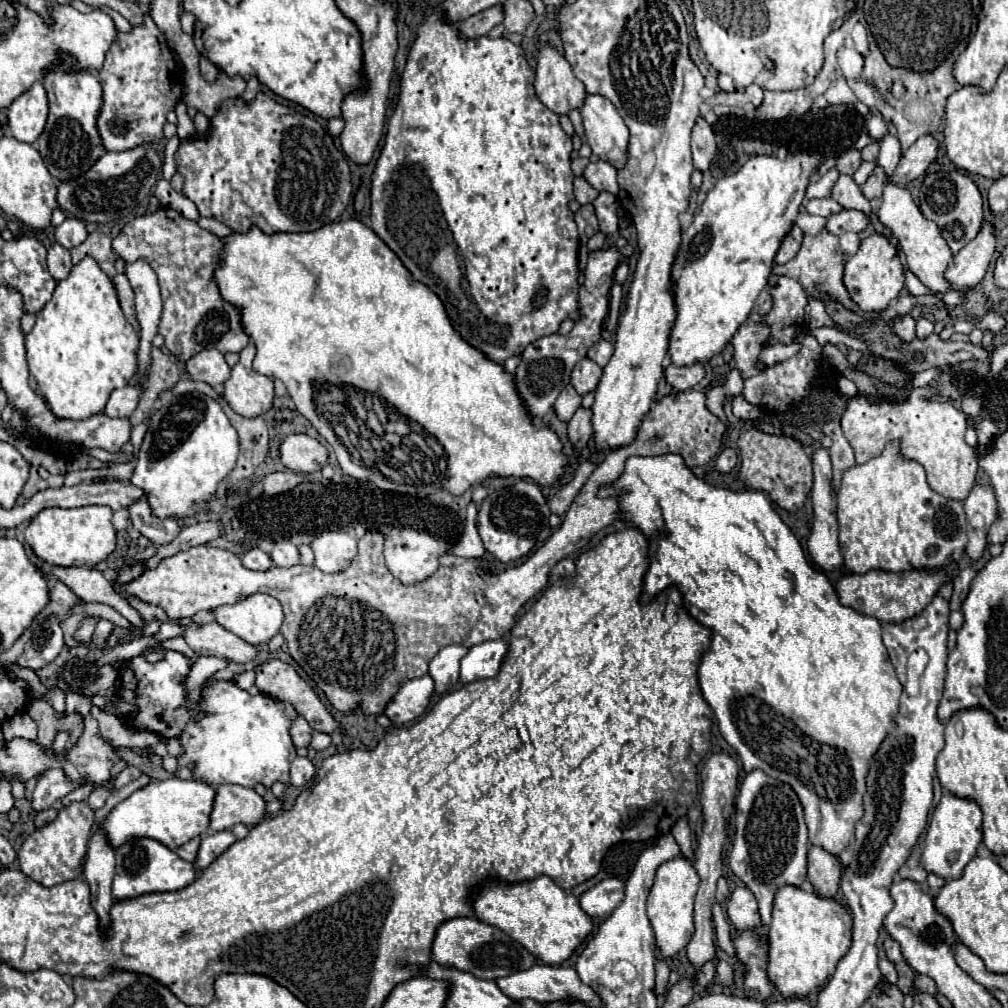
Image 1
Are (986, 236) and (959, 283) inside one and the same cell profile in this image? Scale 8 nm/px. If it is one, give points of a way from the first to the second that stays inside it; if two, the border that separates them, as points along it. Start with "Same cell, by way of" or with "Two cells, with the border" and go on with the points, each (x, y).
Same cell, by way of (963, 277)

